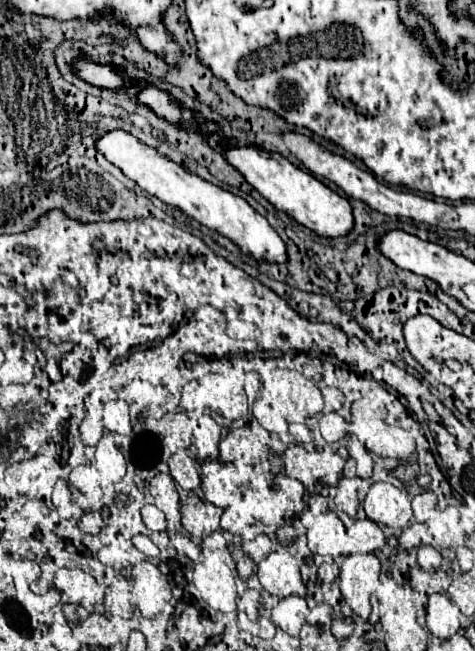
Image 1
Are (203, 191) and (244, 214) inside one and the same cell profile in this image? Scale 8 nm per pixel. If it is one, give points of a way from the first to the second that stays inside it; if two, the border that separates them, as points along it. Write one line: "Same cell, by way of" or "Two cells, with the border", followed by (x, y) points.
Same cell, by way of (225, 200)

